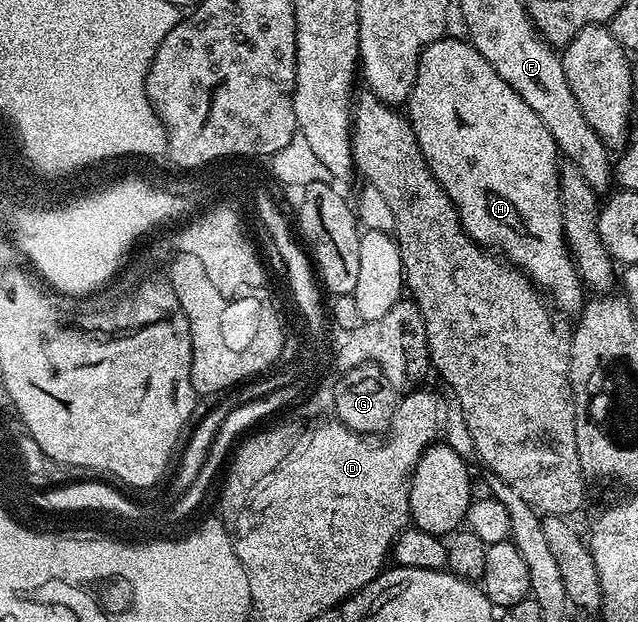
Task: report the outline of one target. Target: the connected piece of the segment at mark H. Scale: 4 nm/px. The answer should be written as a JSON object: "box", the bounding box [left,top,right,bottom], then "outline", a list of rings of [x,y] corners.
{"box":[407,38,587,312],"outline":[[[449,38],[436,39],[430,47],[425,49],[417,66],[415,86],[407,100],[407,108],[409,107],[407,118],[413,127],[419,149],[427,161],[431,173],[439,181],[439,185],[445,190],[447,197],[451,197],[451,201],[457,206],[461,224],[468,235],[482,247],[490,252],[500,253],[514,267],[524,271],[546,296],[551,297],[552,306],[558,312],[580,312],[586,302],[587,291],[582,284],[581,274],[577,272],[577,266],[573,264],[569,244],[565,242],[565,222],[561,212],[560,177],[558,175],[559,152],[555,141],[551,137],[551,133],[547,133],[547,125],[543,125],[543,121],[539,121],[535,109],[531,109],[531,105],[527,105],[527,101],[523,101],[523,97],[519,97],[519,93],[515,89],[511,89],[511,85],[507,85],[507,81],[503,81],[503,77],[499,77],[499,73],[495,73],[493,66],[476,51],[472,43],[464,38],[461,38],[462,40]]]}

